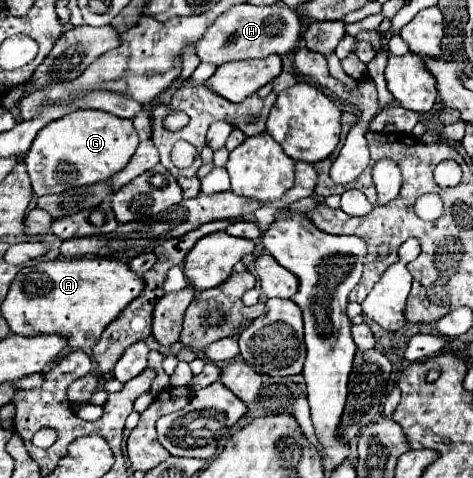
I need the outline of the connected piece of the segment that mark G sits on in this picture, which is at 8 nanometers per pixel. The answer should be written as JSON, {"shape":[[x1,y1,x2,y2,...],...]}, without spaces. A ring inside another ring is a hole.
{"shape":[[74,111,66,117,48,123,32,141,24,159,32,181,34,195,64,193,72,187,106,181,122,171,138,147,138,133,128,119,120,119,104,111]]}

